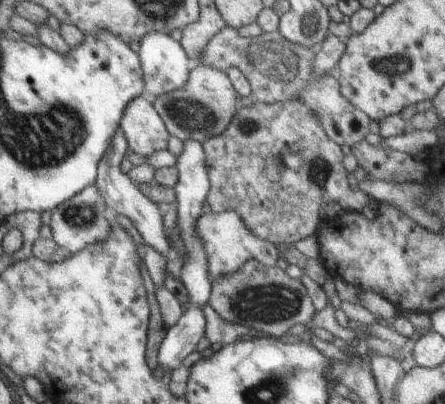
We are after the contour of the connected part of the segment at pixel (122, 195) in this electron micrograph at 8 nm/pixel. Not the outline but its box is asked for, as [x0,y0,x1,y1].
[96,127,173,257]

